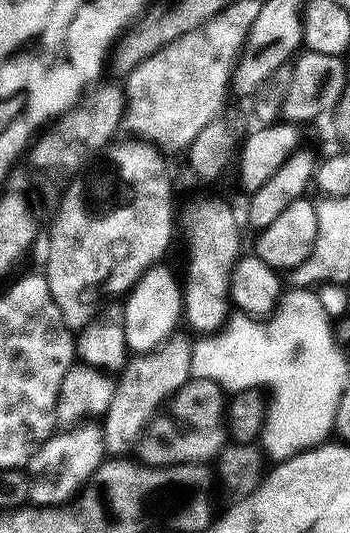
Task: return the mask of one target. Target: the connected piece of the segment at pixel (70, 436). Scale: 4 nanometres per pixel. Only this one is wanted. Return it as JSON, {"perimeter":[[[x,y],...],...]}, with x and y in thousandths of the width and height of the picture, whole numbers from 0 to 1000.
{"perimeter":[[[231,795],[151,812],[109,841],[74,876],[86,891],[80,931],[94,949],[177,949],[203,944],[231,919],[271,899],[274,882],[300,865],[297,811],[283,797]]]}

